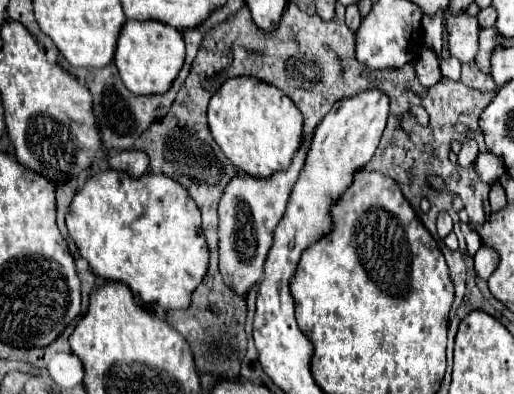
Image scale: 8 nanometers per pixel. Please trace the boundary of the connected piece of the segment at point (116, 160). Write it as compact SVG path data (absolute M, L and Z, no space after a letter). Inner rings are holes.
M128 150L128 152L116 152L114 156L108 158L110 168L124 170L132 178L140 178L142 174L148 172L148 156L144 152Z

